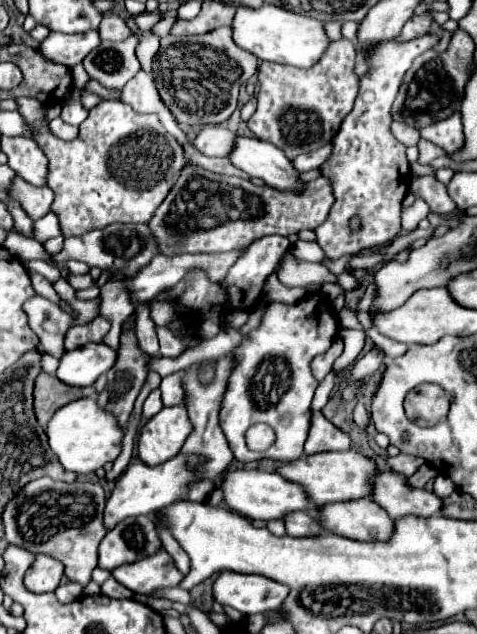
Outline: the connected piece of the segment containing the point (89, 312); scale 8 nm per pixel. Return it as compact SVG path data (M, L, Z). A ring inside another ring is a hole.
M94 299L94 301L74 301L72 307L78 311L78 323L88 323L92 321L96 315L98 315L98 303L100 299Z

